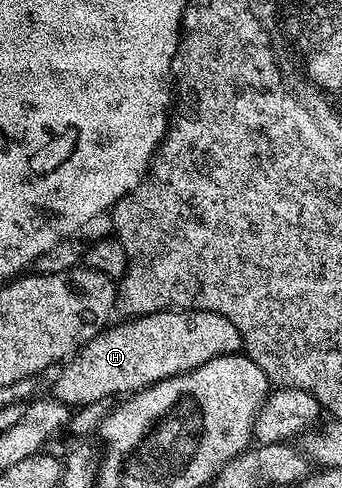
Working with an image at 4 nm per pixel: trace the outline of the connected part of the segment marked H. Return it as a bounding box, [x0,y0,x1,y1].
[53,309,243,407]

